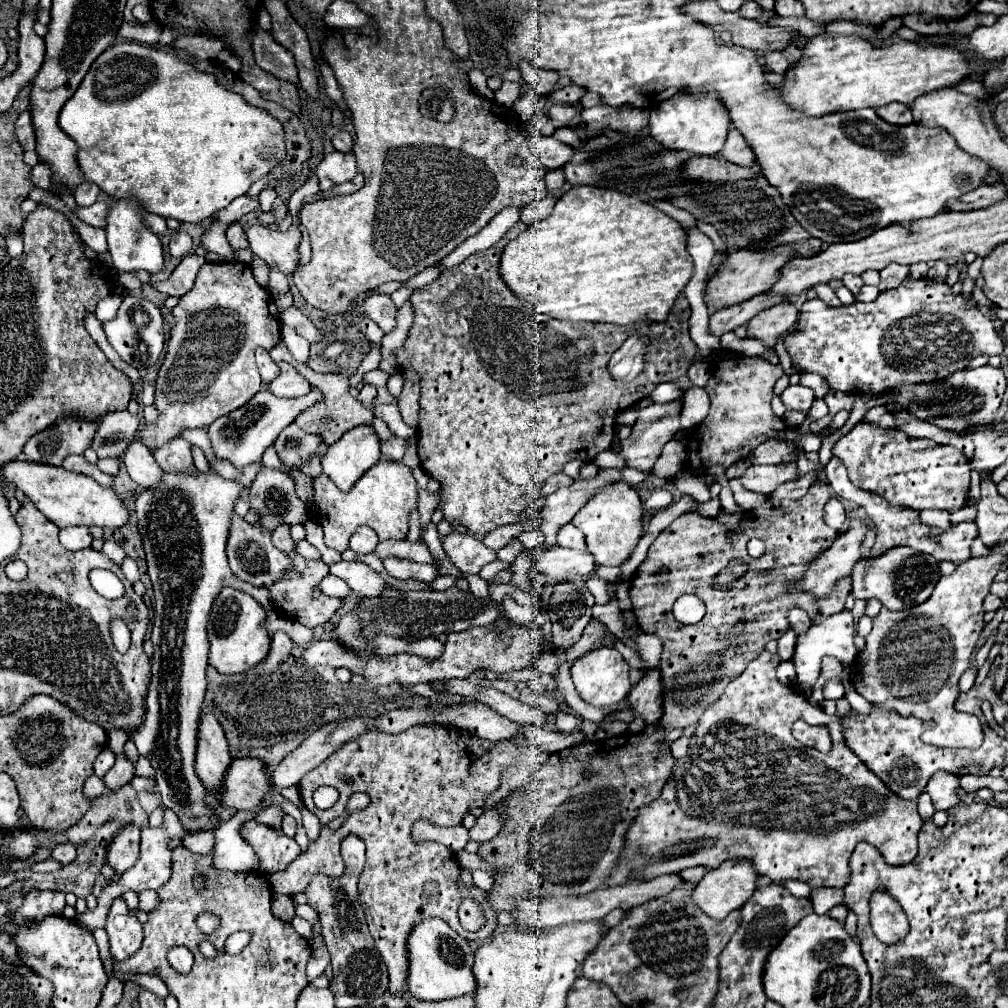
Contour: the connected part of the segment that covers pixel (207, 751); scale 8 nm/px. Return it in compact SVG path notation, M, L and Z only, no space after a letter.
M202 714L198 730L198 750L196 750L196 774L212 796L220 794L224 784L224 772L232 756L228 752L228 742L220 722L212 714Z

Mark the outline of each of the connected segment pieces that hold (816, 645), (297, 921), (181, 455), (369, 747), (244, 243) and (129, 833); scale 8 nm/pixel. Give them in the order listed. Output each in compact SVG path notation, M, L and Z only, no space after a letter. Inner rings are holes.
M842 610L830 618L826 618L820 624L812 624L808 632L800 634L796 638L796 650L794 650L794 662L797 684L813 686L818 680L819 670L821 669L822 656L836 656L840 662L854 662L858 650L854 646L854 632L856 624L852 618L852 612Z
M296 916L296 918L292 920L292 926L294 926L294 930L296 930L300 936L304 936L306 940L312 938L312 926L310 926L304 918L298 918L298 916Z
M176 438L172 442L168 442L166 446L162 446L156 454L154 454L156 462L160 464L162 470L166 472L196 472L194 462L192 462L192 444L188 440Z
M418 726L402 734L368 732L358 740L344 744L338 752L328 756L328 760L308 772L298 784L304 806L318 816L322 832L316 842L310 842L308 852L300 854L284 872L268 878L272 890L292 896L304 892L310 878L316 874L340 878L340 874L344 874L340 842L346 836L356 834L366 844L366 868L360 876L358 900L364 908L376 948L388 966L388 992L392 996L402 996L404 980L408 980L406 940L408 932L412 932L420 920L442 918L466 940L486 940L498 928L498 912L492 904L488 904L488 894L478 886L458 886L462 870L454 852L434 842L414 844L410 840L412 824L418 818L426 818L436 826L462 824L466 812L472 808L484 808L486 798L498 790L502 772L510 766L520 766L526 760L526 752L528 746L518 746L516 740L490 742L480 736L472 736L470 732L444 726ZM344 776L350 776L352 784L346 784ZM318 786L332 786L340 792L338 802L330 810L318 810L314 806L312 792ZM354 792L370 794L370 806L348 816L340 830L328 830L326 824L330 820L344 816L346 802ZM426 882L438 884L436 894L424 894ZM464 898L478 900L486 914L486 926L478 932L468 932L460 926L456 910Z
M230 224L230 228L228 228L228 232L226 232L226 236L228 236L228 242L230 242L230 246L234 248L234 250L240 250L240 248L248 248L248 240L244 238L244 228L240 226L240 224Z
M130 824L112 840L108 848L108 864L120 876L120 872L126 872L128 868L132 868L132 864L136 864L138 856L140 856L140 830Z

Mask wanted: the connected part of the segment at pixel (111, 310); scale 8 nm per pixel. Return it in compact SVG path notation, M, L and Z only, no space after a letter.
M108 294L106 298L102 298L102 300L98 302L98 306L96 306L96 316L98 316L98 320L100 320L100 322L106 322L106 320L110 320L112 316L116 316L116 310L118 310L120 302L122 302L122 298L120 298L118 294Z

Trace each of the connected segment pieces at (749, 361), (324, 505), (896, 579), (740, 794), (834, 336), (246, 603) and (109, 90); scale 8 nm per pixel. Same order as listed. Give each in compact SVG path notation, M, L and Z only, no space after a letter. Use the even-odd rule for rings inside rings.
M724 354L720 360L716 360L712 378L706 384L706 392L712 400L710 414L704 420L704 424L692 434L688 444L690 462L694 464L694 468L710 468L714 464L722 464L728 468L734 462L748 458L752 450L768 438L794 442L796 446L802 446L804 452L820 450L824 440L822 434L820 436L812 432L802 434L798 432L798 428L788 426L784 418L778 418L772 414L772 408L770 408L772 388L782 374L784 374L782 366L774 366L762 358Z
M378 462L376 466L372 466L360 480L358 484L350 490L350 492L342 492L336 488L336 484L332 480L328 480L328 476L320 474L318 478L314 478L314 494L316 494L316 502L314 502L314 508L320 510L320 512L314 512L314 514L320 514L320 518L316 518L322 528L324 528L324 540L326 540L326 546L328 548L334 548L338 552L344 552L348 548L348 540L350 536L354 534L354 530L362 524L368 524L370 528L376 530L378 538L380 540L404 540L406 538L406 532L408 532L408 514L412 508L416 508L418 504L418 486L416 486L416 480L412 476L412 470L404 464L398 464L398 462Z
M900 546L888 550L876 560L860 560L852 570L852 596L854 598L878 598L888 610L908 610L922 604L932 594L940 580L940 568L934 556Z
M762 652L748 664L742 676L726 686L720 700L704 712L696 734L690 738L688 754L676 760L660 798L640 808L638 818L628 830L624 856L608 878L608 884L624 884L630 870L634 870L640 880L648 880L690 866L718 868L724 860L746 858L756 864L758 874L770 876L776 884L802 880L810 888L844 888L850 880L848 860L858 842L872 844L892 866L902 866L916 858L918 832L922 828L916 802L898 798L850 748L846 748L838 716L828 716L820 706L812 706L804 694L796 694L790 686L776 680L778 662L778 654ZM798 718L806 718L812 726L838 728L838 738L834 738L834 746L828 754L808 750L792 736L790 728ZM756 730L768 736L760 736ZM706 742L716 744L708 748Z
M906 278L898 288L894 290L884 290L880 292L880 296L870 302L870 304L864 304L864 302L854 302L850 306L828 306L824 304L822 300L808 300L804 302L802 310L800 310L800 320L798 320L798 332L794 334L788 334L786 336L786 346L788 346L788 352L792 356L792 364L802 368L802 372L814 372L814 374L820 374L822 378L828 380L830 388L832 390L840 390L840 392L850 392L850 394L882 394L882 392L888 392L904 382L934 382L934 380L944 380L948 378L952 372L956 370L964 370L972 358L980 356L980 354L988 354L988 356L996 356L996 354L1002 354L1004 350L1004 340L1002 336L996 332L994 324L990 318L986 318L978 306L976 306L976 300L966 300L962 294L952 294L952 286L948 286L946 282L934 282L934 280L928 280L928 278L920 278L920 280L914 280L914 278Z
M224 588L214 600L208 618L208 664L220 674L244 674L252 670L258 662L262 662L270 648L270 636L264 626L264 618L264 608L252 596L234 588Z
M114 42L108 50L104 50L98 56L98 60L92 64L86 78L82 80L80 88L64 104L60 118L58 118L58 126L80 146L78 154L76 154L76 162L88 182L98 184L100 190L104 194L108 194L110 198L136 198L144 210L158 214L162 218L176 218L180 222L202 222L202 220L210 218L216 210L226 208L234 198L244 196L252 182L264 178L286 156L282 124L278 120L274 120L272 116L268 116L268 112L262 112L260 108L246 104L238 94L222 88L216 82L216 78L212 78L210 74L202 74L192 64L176 58L176 54L172 50L150 48L150 46L138 44L138 42Z

